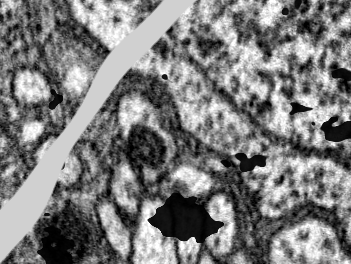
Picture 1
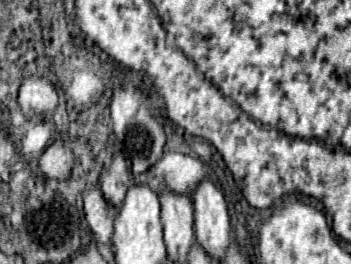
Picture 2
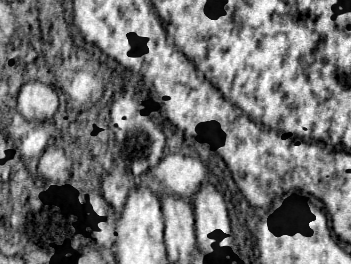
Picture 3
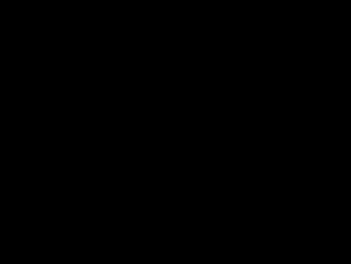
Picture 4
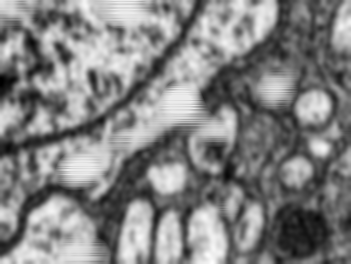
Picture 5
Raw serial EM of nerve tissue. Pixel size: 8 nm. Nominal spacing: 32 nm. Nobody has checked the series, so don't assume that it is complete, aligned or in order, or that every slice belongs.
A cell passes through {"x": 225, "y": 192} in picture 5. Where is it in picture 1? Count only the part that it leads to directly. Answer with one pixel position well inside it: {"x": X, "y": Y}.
{"x": 124, "y": 183}

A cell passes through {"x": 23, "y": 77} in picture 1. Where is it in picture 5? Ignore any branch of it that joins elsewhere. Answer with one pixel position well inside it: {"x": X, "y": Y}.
{"x": 314, "y": 109}

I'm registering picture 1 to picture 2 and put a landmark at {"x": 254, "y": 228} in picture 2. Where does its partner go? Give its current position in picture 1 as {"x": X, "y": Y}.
{"x": 262, "y": 236}

